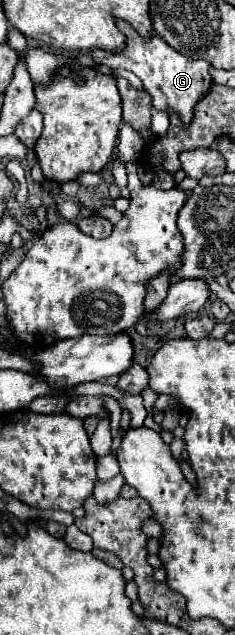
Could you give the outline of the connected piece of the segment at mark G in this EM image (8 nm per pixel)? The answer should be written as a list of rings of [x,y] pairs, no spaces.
[[[116,20],[116,24],[118,24],[118,28],[122,32],[126,32],[126,48],[122,52],[118,52],[118,54],[106,52],[106,50],[94,50],[92,52],[94,60],[98,60],[100,66],[106,66],[106,68],[126,68],[126,70],[134,72],[144,82],[146,92],[152,96],[152,104],[158,110],[172,108],[172,110],[176,110],[180,114],[180,118],[184,120],[184,124],[188,124],[192,120],[192,114],[194,114],[194,104],[212,86],[212,78],[208,74],[210,62],[190,60],[190,58],[178,54],[158,34],[152,34],[150,38],[142,38],[124,20]]]

